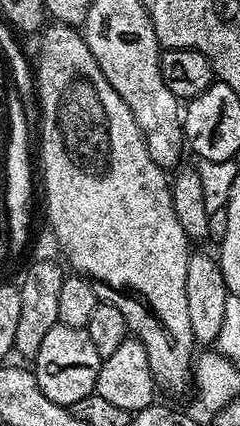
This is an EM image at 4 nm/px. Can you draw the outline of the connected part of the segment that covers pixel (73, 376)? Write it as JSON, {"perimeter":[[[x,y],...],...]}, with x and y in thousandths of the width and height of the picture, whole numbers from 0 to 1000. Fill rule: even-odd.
{"perimeter":[[[242,756],[217,772],[200,772],[183,803],[142,831],[133,869],[200,941],[233,941],[233,951],[254,955],[304,958],[317,941],[396,925],[392,906],[429,840],[429,833],[400,829],[400,810],[383,810],[383,791],[367,791],[354,768],[288,768]]]}

